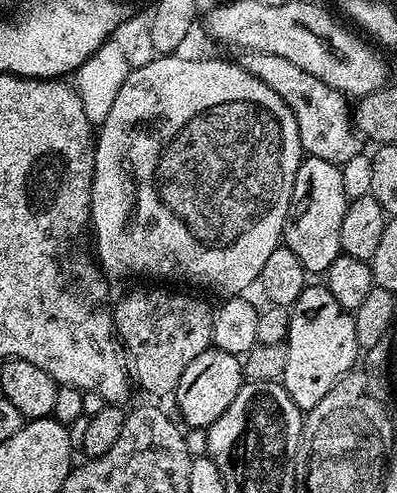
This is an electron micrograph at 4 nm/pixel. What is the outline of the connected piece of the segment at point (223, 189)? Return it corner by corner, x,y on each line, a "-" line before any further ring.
157,56
145,66
130,69
127,80
123,80
123,88
119,88
119,96
115,96
115,105
111,107
107,120
99,123
93,147
93,183
89,205
95,261
110,279
137,278
140,274
145,278
174,278
177,282
190,282
193,286
214,290
220,296
241,296
252,282
254,285
260,279
263,264
267,264
271,252
282,245
291,192
297,169
303,161
299,128
295,124
295,116
280,96
248,74
242,65
232,66
219,58
181,57

